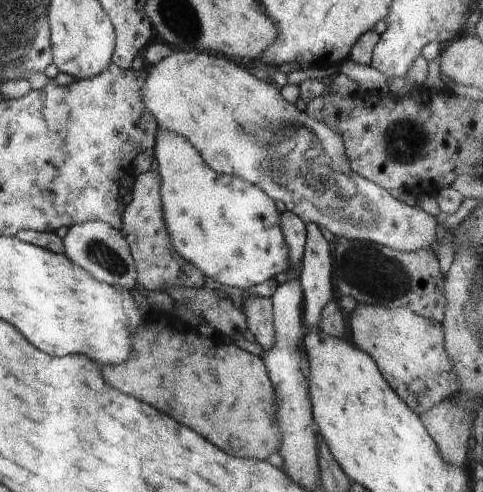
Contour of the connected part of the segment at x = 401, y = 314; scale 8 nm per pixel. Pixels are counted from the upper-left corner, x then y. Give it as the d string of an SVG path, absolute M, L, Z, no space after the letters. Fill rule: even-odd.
M357 305L348 315L356 347L372 358L400 400L416 415L427 412L457 393L457 377L443 348L445 333L442 324L436 324L403 307L388 309L375 305ZM414 380L420 380L425 385L424 393L414 394L410 390Z

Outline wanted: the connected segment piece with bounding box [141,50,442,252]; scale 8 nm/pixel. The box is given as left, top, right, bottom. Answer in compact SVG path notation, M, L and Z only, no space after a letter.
M196 50L184 52L176 52L166 58L160 60L160 62L146 67L147 76L141 87L141 100L144 107L152 117L156 120L157 127L162 131L169 131L170 133L176 133L181 135L188 143L192 144L192 147L199 152L200 157L205 161L205 164L216 173L220 175L233 175L242 178L244 181L255 185L260 188L261 192L264 192L272 201L280 200L286 205L287 211L295 213L304 222L313 222L317 226L324 226L326 230L329 230L335 238L343 237L347 240L356 241L369 241L390 249L403 252L417 252L425 249L433 249L441 242L442 228L438 225L435 218L429 216L424 210L418 208L418 206L410 207L404 202L399 202L394 199L388 191L383 190L380 186L377 186L371 181L365 180L363 177L356 175L349 168L347 157L345 156L344 146L339 135L336 135L328 126L325 126L321 121L313 120L309 118L305 112L300 112L295 104L286 102L280 92L272 86L272 84L266 84L258 78L254 78L252 74L248 74L244 68L232 64L230 60L222 58L222 56L214 56L209 52L198 52Z

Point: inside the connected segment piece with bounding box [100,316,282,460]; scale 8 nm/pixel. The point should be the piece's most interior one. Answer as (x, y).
(232, 397)

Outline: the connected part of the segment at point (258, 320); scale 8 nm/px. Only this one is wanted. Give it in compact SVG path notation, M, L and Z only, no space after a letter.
M252 298L244 300L247 328L254 335L256 343L264 351L270 351L276 343L273 324L273 305L270 298Z

